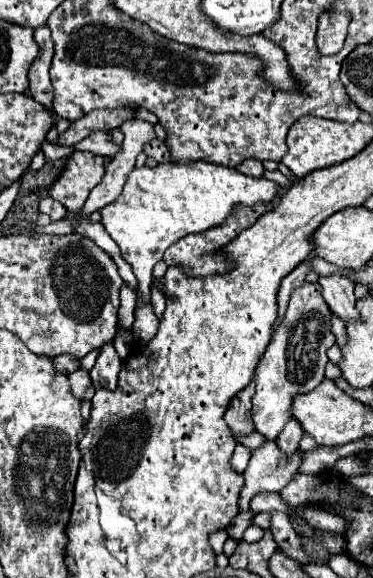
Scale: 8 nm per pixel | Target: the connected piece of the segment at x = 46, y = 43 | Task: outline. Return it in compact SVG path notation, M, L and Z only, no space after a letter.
M47 24L35 30L35 40L39 44L39 56L33 60L33 66L29 70L29 90L35 102L41 102L45 108L52 109L53 86L49 78L49 68L53 58L53 40Z

